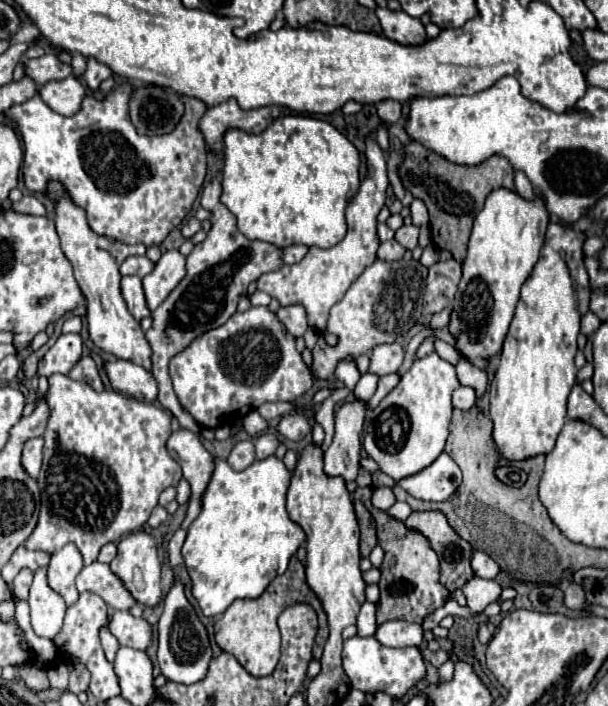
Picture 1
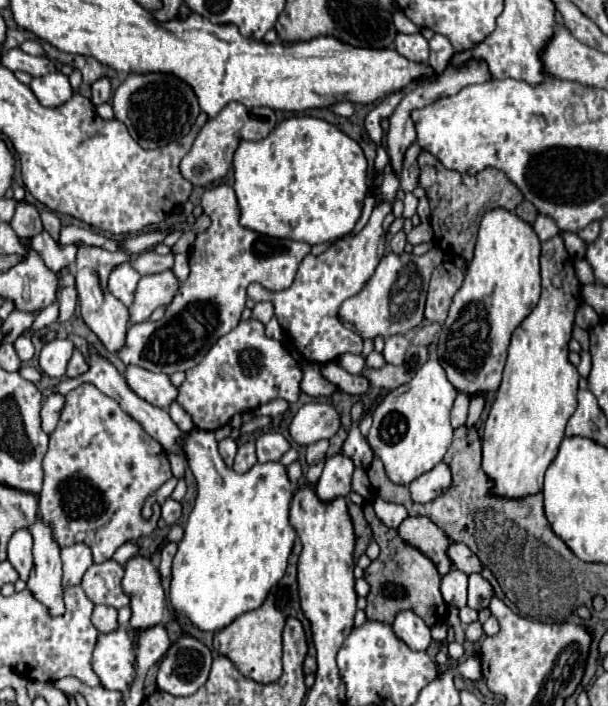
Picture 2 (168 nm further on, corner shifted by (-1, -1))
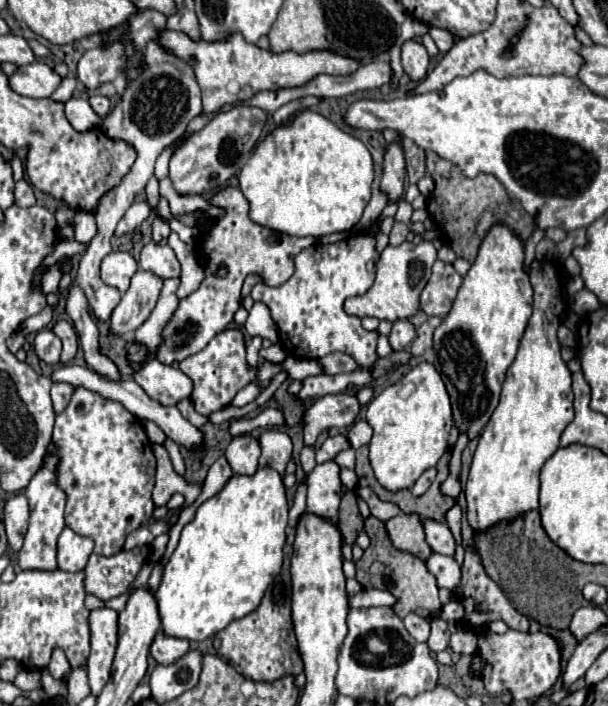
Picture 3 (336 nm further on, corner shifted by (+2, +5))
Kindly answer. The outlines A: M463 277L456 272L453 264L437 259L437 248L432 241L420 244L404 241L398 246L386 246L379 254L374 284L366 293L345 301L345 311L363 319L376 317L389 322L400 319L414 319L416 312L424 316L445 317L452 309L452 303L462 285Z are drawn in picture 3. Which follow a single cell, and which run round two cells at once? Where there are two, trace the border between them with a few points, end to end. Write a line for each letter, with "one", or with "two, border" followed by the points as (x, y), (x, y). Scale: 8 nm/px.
A: two, border (437, 259), (433, 263), (430, 275), (419, 295), (420, 311)

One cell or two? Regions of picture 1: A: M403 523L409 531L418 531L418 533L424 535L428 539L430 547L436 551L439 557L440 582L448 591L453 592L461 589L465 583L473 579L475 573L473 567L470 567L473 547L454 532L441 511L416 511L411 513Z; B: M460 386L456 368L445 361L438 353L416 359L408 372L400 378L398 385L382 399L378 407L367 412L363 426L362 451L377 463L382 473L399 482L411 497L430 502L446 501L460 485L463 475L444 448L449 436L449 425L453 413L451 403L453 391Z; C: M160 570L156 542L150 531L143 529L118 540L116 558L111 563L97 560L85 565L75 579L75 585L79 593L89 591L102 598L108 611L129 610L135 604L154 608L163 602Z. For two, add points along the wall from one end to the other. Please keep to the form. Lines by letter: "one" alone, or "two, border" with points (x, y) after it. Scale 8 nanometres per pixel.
A: one
B: two, border (443, 452), (417, 472), (398, 481)
C: two, border (109, 563), (111, 571), (137, 603)

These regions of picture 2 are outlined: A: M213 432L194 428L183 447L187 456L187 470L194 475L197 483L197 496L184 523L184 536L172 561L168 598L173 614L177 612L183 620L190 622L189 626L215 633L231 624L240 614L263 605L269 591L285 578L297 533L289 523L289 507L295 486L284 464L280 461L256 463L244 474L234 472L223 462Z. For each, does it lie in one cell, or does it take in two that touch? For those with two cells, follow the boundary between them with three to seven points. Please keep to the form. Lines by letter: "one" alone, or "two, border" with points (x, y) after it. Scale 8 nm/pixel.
A: one

